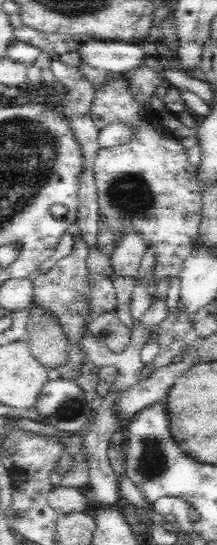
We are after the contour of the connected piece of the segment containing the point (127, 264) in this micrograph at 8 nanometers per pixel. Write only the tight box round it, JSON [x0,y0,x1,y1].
[110,231,146,278]

